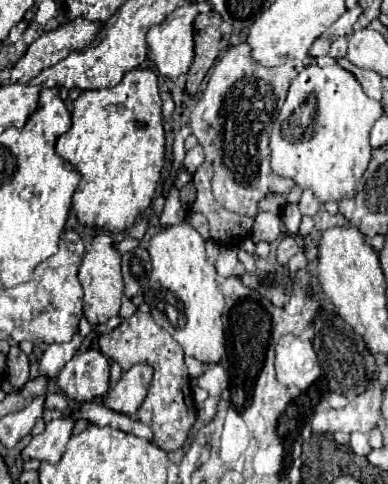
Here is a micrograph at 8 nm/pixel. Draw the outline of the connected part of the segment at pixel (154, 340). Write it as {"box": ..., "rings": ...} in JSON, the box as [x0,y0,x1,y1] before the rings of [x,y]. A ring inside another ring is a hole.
{"box":[98,310,196,450],"rings":[[[136,310],[132,318],[122,320],[116,330],[102,334],[98,344],[102,354],[108,360],[118,362],[122,370],[128,370],[136,362],[148,362],[154,366],[154,380],[148,388],[146,400],[138,410],[138,420],[154,430],[154,444],[158,444],[162,450],[180,448],[196,420],[196,408],[188,384],[188,368],[184,364],[184,352],[180,344],[162,326],[154,322],[150,312],[142,310]]]}

